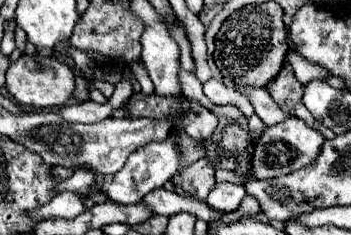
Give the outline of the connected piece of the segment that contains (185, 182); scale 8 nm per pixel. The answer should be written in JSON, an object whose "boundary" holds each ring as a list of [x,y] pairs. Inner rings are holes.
{"boundary":[[[209,157],[189,165],[185,171],[175,175],[173,185],[177,187],[177,191],[185,191],[185,193],[205,201],[209,191],[215,185],[215,171],[209,165]]]}

